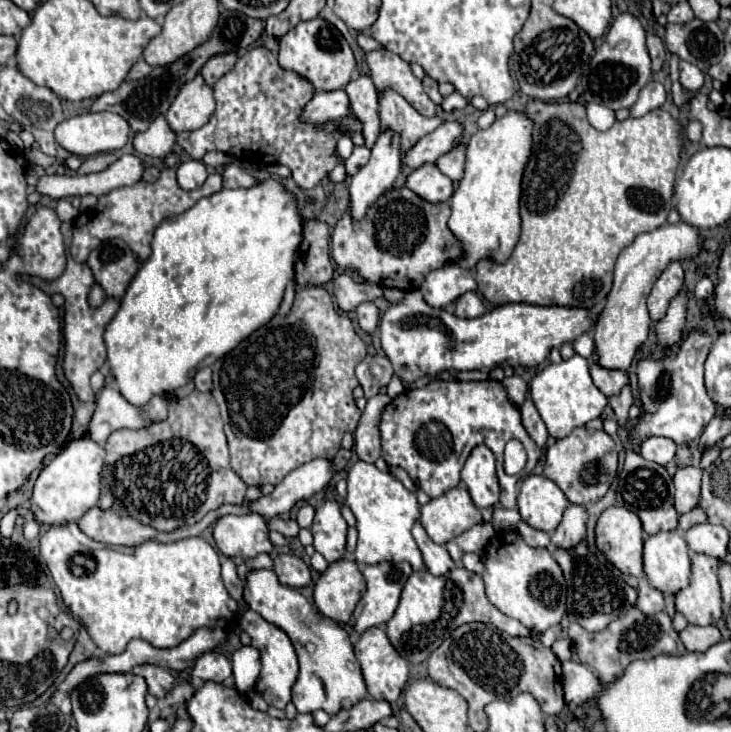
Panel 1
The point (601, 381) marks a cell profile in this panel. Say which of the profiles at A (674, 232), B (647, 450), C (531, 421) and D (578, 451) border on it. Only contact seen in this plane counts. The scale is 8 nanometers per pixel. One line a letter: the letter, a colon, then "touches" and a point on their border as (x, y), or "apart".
A: touches (605, 366)
B: apart
C: apart
D: apart

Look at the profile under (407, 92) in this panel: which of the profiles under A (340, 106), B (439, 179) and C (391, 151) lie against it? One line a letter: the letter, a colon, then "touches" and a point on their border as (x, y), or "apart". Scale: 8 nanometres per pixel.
A: apart
B: apart
C: apart

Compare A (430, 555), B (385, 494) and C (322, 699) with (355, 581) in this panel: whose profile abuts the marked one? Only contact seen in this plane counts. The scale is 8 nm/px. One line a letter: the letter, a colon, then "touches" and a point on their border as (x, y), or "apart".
A: apart
B: touches (356, 561)
C: touches (326, 616)

